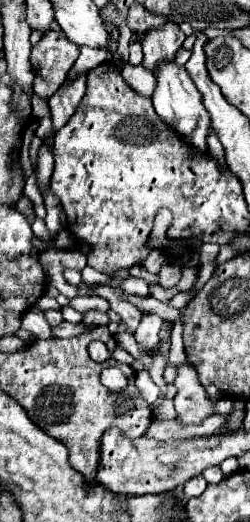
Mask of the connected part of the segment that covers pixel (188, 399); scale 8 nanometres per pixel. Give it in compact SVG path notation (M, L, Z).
M188 361L176 365L176 379L174 385L178 389L176 397L174 397L174 407L176 407L176 423L182 425L200 425L204 419L212 417L212 415L228 415L234 409L234 403L228 399L218 399L212 401L206 395L206 389L202 387L200 379L198 379L198 371L196 367Z

